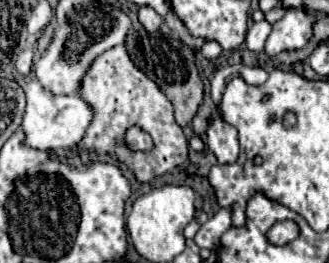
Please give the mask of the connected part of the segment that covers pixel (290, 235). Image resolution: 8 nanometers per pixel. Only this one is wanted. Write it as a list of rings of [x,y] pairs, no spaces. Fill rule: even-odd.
[[[279,221],[267,231],[271,245],[287,245],[299,237],[299,225],[295,221]]]

